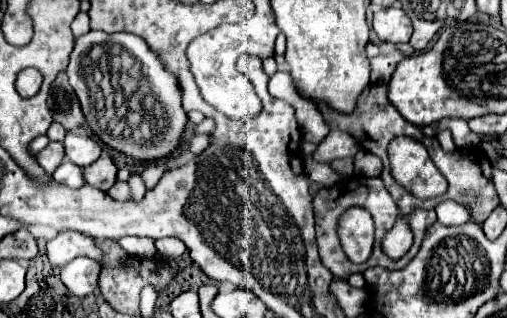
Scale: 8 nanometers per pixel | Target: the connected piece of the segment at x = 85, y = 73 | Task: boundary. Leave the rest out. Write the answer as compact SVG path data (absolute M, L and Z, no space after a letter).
M91 30L89 34L75 40L75 50L71 54L67 74L81 102L89 128L111 148L139 160L159 160L169 156L179 146L181 132L187 124L187 114L181 106L181 90L177 86L177 78L163 70L161 60L149 50L143 38L129 32L107 34Z

